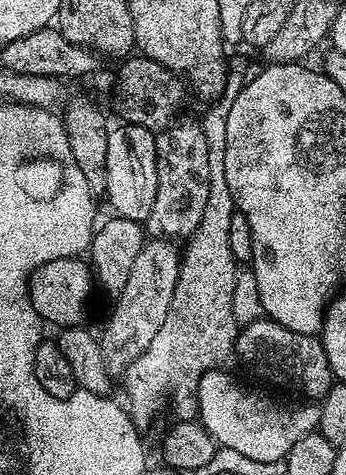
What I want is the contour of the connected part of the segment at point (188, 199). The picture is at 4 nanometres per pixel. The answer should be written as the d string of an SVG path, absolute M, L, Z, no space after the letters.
M180 122L161 130L156 134L156 163L158 164L158 192L154 196L154 208L150 212L146 223L146 230L152 238L166 238L169 240L187 240L192 237L192 233L198 228L198 223L202 221L202 211L206 208L206 196L210 196L210 156L208 155L209 135L204 135L204 130L196 122Z

